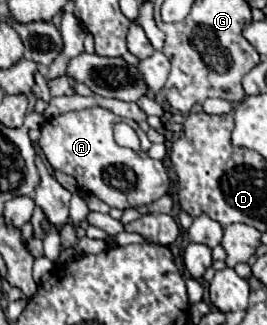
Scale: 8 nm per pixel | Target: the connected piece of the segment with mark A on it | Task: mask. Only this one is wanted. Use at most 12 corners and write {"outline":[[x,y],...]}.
{"outline":[[105,108],[49,118],[51,168],[113,208],[167,194],[163,162],[113,140]]}

